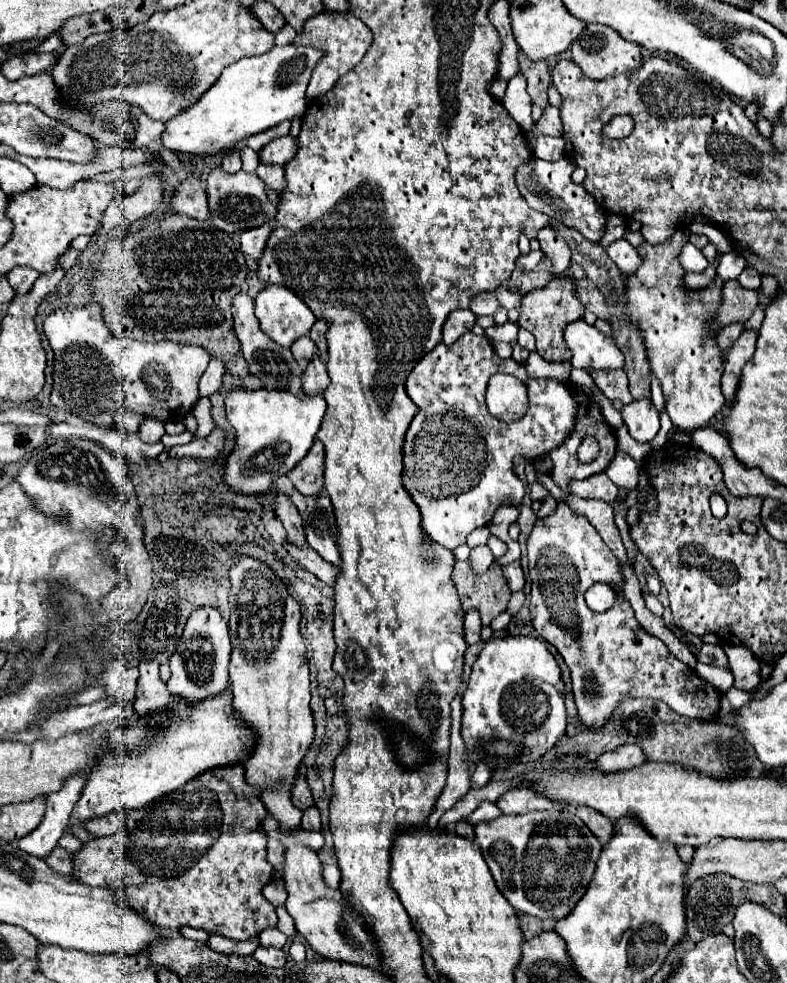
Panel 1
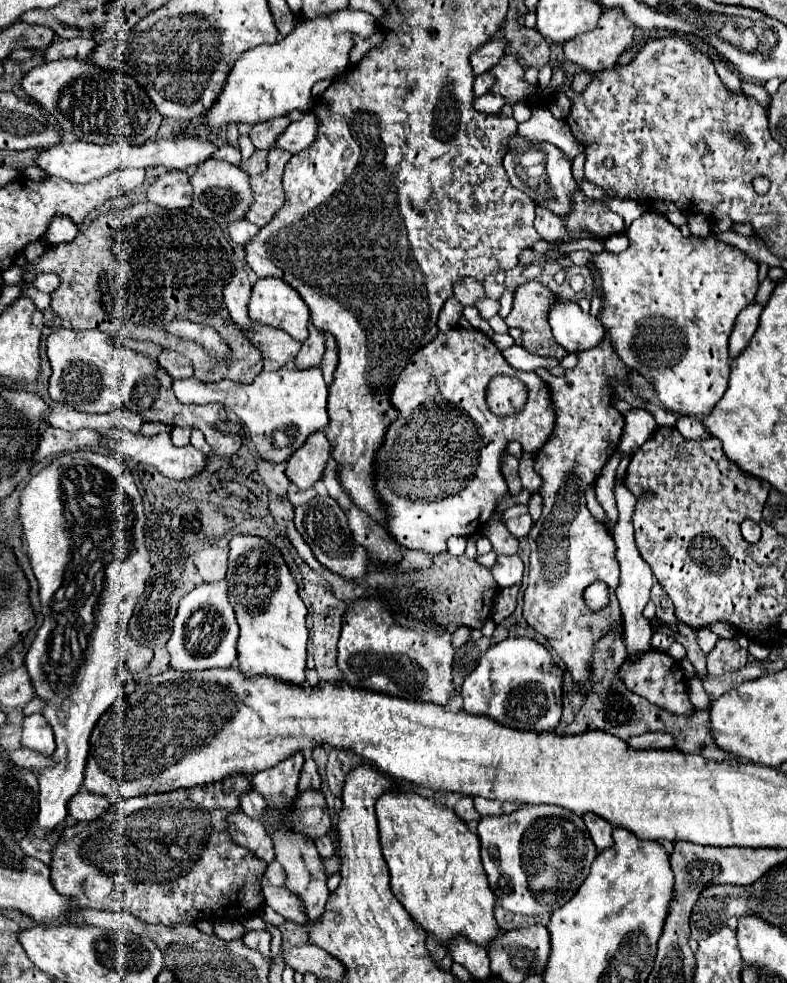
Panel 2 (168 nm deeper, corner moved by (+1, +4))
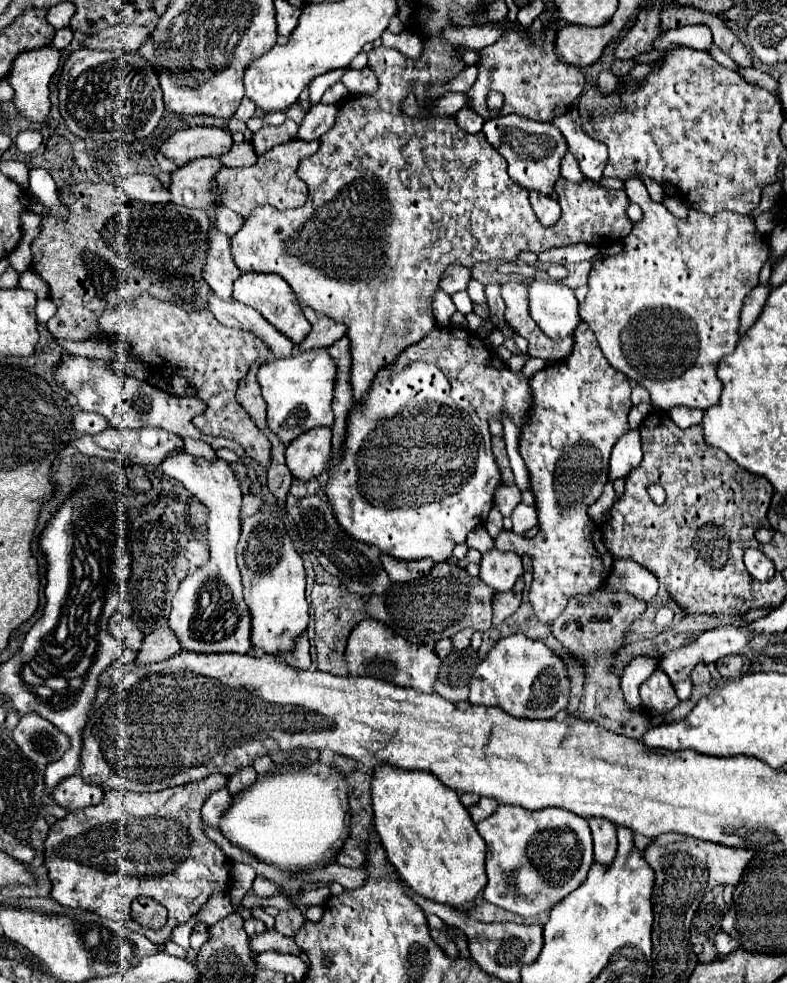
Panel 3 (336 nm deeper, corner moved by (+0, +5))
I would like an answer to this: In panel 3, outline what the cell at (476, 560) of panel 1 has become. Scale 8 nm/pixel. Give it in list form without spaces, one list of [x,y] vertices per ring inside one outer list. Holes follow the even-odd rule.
[[[479,525],[475,531],[469,533],[467,545],[481,551],[481,553],[487,553],[487,549],[491,549],[491,545],[493,545],[493,537],[487,533],[487,529],[483,525]]]

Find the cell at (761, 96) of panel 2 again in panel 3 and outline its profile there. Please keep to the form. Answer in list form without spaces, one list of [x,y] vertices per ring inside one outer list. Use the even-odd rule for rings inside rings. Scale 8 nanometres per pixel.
[[[713,42],[711,44],[711,47],[709,47],[708,49],[708,52],[713,57],[713,59],[715,59],[715,61],[717,61],[720,65],[730,70],[738,71],[739,65],[737,65],[737,63],[733,61],[733,59],[731,59],[729,55],[723,53],[723,51],[721,51],[719,48],[716,48],[716,47],[717,46]]]

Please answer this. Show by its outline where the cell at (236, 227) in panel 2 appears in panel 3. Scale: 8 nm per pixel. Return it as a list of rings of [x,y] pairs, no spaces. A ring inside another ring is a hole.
[[[221,205],[215,209],[215,221],[217,221],[217,229],[229,237],[233,237],[233,233],[243,225],[243,217],[237,215],[235,211],[231,211],[229,207]]]

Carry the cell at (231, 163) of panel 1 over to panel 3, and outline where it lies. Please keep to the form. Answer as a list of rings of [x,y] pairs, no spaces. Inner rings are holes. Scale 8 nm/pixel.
[[[245,97],[245,99],[241,101],[241,105],[239,105],[239,109],[235,111],[233,117],[235,117],[235,119],[251,119],[253,113],[255,113],[255,105],[251,103],[251,99]]]

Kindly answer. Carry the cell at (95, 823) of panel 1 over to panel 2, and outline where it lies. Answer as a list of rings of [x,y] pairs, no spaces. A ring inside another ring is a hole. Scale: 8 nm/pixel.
[[[78,792],[76,796],[70,798],[68,802],[68,814],[80,822],[86,822],[86,820],[94,820],[98,818],[102,812],[110,810],[110,800],[106,796],[100,796],[100,794],[92,794],[92,792]]]

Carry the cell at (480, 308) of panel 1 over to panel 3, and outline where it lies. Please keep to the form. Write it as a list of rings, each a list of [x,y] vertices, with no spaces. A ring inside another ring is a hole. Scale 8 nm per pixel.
[[[449,265],[441,277],[441,289],[449,295],[453,293],[459,293],[459,291],[465,291],[467,285],[471,281],[471,269],[463,267],[463,265]]]

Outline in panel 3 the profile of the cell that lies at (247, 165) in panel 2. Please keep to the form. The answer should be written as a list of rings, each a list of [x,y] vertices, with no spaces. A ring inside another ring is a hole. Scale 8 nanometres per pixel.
[[[243,141],[243,143],[235,143],[231,151],[221,157],[221,161],[225,167],[249,167],[249,165],[255,165],[257,153],[251,143]]]

